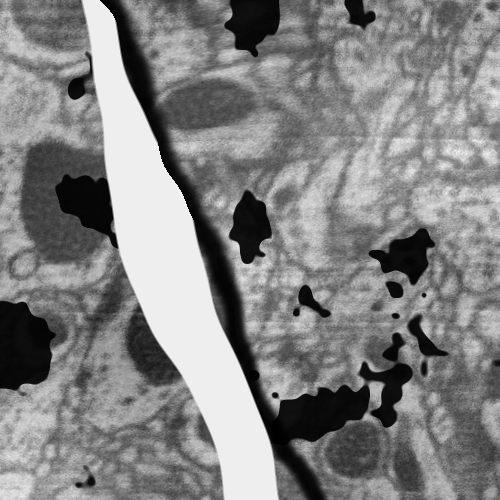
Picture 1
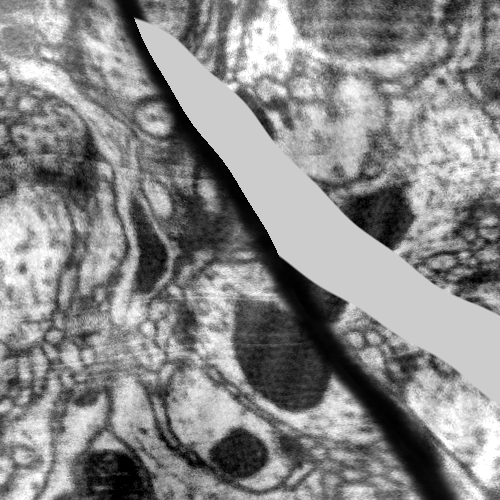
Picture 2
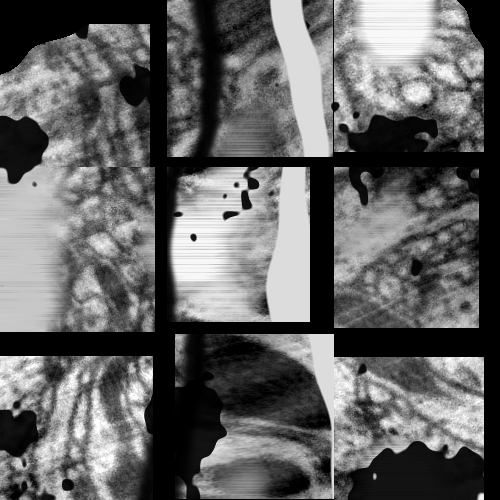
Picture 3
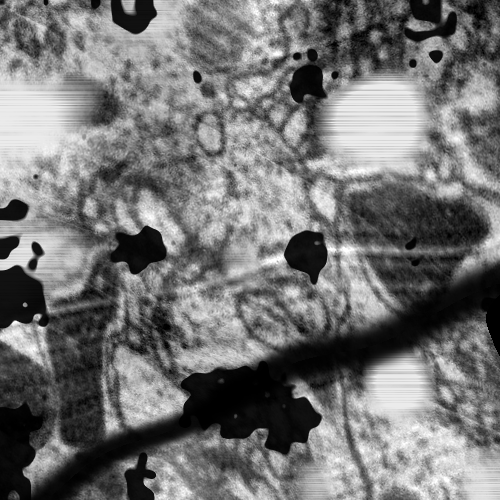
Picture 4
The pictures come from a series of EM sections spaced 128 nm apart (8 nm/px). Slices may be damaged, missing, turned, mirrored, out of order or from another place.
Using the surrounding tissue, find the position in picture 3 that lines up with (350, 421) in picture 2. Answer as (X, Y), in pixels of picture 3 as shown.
(354, 449)

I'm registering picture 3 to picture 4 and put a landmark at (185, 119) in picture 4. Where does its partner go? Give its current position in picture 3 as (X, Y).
(74, 245)

